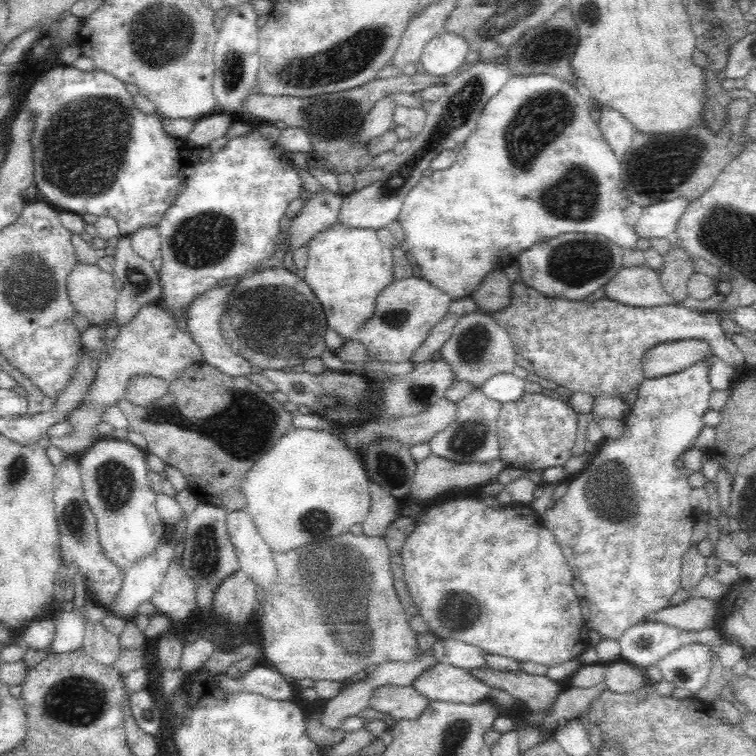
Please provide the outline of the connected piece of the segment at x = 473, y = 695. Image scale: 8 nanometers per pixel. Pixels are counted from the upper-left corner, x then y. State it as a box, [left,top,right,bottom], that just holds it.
[412,661,491,704]

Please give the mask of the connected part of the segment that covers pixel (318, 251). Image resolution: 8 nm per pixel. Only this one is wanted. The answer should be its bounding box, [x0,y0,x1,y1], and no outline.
[301,222,394,341]

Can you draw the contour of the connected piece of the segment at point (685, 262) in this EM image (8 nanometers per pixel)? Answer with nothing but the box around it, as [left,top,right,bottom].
[659,236,697,304]

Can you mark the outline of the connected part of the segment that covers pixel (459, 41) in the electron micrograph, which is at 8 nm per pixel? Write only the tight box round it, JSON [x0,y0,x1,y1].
[421,33,466,77]

